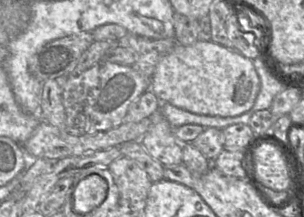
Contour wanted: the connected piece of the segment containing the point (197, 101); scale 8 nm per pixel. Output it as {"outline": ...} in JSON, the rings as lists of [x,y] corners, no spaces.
{"outline":[[[212,40],[176,46],[157,64],[150,90],[161,103],[195,114],[234,117],[249,111],[260,91],[260,78],[252,59]]]}

